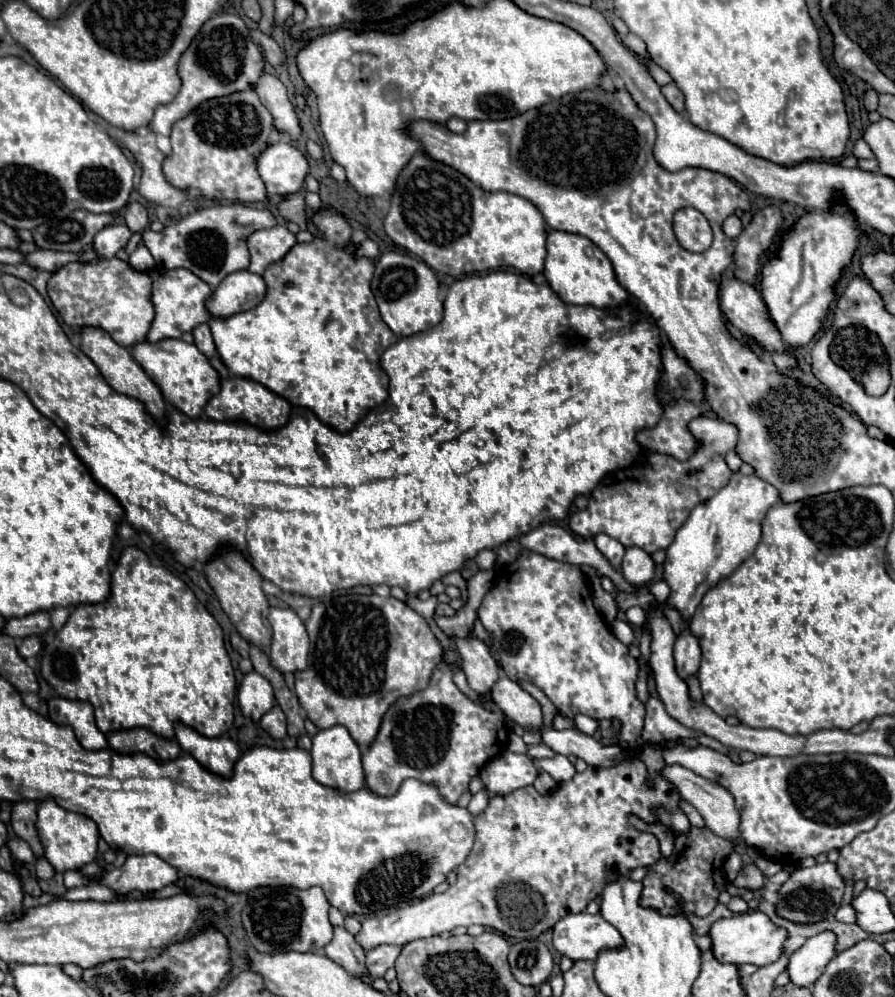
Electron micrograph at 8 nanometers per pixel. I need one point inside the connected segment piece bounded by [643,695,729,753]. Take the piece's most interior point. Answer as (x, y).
(658, 725)

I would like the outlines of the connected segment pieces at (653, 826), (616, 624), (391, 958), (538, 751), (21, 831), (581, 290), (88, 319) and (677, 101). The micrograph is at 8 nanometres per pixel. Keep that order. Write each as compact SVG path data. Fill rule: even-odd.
M629 815L629 823L631 823L635 829L653 833L653 835L657 837L659 845L661 845L661 853L663 853L665 857L671 855L671 851L673 851L673 835L671 835L671 831L669 831L665 825L661 825L659 821L653 821L653 823L641 821L641 817L637 817L637 815Z
M621 619L613 621L611 631L613 631L613 635L615 635L623 645L629 647L629 645L633 643L633 629L631 629L631 625L629 625L627 621L621 621Z
M379 945L371 951L367 951L367 969L371 977L361 977L363 981L371 981L375 977L383 977L389 967L395 965L403 945Z
M529 745L527 747L527 753L529 753L529 757L537 757L537 759L541 759L541 757L555 757L557 753L553 753L553 749L549 749L547 745Z
M19 801L19 803L13 805L13 811L11 811L13 831L29 843L29 847L33 849L35 859L41 859L43 857L43 845L41 845L35 823L37 823L37 805L35 805L35 801Z
M551 229L547 233L547 257L545 257L547 283L557 291L565 303L593 305L593 307L619 307L629 301L629 293L617 283L613 265L607 255L587 237L575 237L575 233Z
M113 257L109 261L91 261L91 263L67 263L57 269L49 283L47 293L53 307L59 311L61 319L71 329L97 327L111 335L121 347L131 347L141 343L153 321L153 303L151 303L151 279L147 273L135 271L129 263Z
M669 83L669 85L663 85L661 87L661 93L665 95L665 99L667 99L667 103L677 111L677 113L681 113L681 115L685 115L685 107L683 107L683 93L673 85L673 83Z

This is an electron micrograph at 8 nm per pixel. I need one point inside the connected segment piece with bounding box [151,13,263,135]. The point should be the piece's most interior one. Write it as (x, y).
(222, 59)

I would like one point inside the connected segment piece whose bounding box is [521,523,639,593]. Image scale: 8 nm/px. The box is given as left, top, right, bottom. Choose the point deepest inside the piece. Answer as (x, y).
(550, 540)

